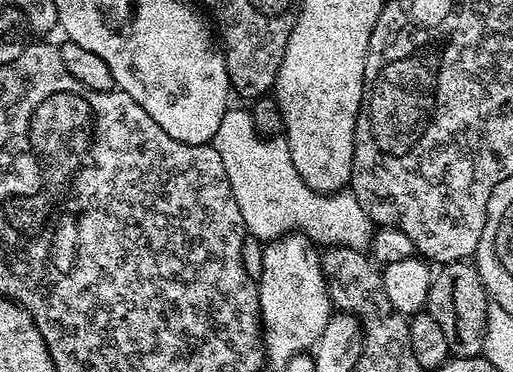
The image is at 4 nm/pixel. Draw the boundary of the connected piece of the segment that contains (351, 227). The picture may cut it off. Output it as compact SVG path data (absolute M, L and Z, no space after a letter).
M226 109L211 141L231 184L246 231L262 242L299 231L314 243L364 251L372 243L375 226L352 191L322 193L311 190L291 161L282 137L264 138L253 126L250 111Z

